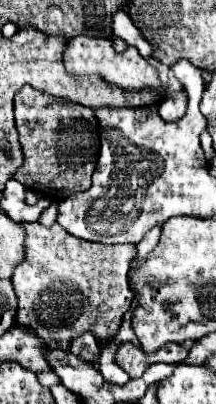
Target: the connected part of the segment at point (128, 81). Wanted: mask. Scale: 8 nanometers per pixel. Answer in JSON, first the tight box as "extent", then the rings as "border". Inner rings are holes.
{"extent":[65,37,161,91],"border":[[[73,37],[67,43],[65,49],[65,67],[73,75],[101,75],[107,83],[117,85],[121,89],[143,89],[143,87],[153,87],[161,91],[161,81],[159,73],[153,65],[149,65],[135,47],[129,47],[125,53],[115,53],[111,39],[99,39],[99,37]]]}

